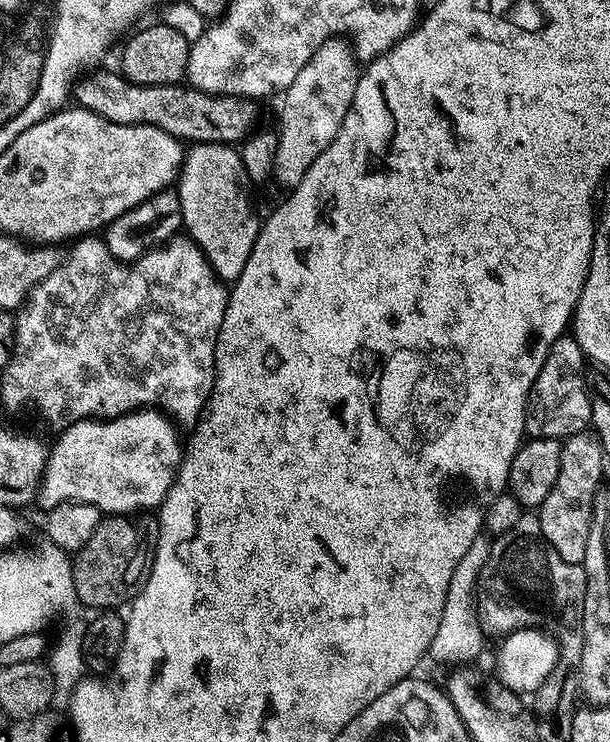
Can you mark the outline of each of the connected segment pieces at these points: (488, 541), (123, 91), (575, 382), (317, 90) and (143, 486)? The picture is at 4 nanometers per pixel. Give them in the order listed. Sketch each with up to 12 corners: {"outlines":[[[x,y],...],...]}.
{"outlines":[[[481,530],[458,558],[431,655],[472,662],[486,637],[476,579],[492,549]],[[116,70],[75,81],[75,103],[115,124],[232,146],[255,103]],[[559,336],[528,392],[531,439],[591,425],[586,357]],[[333,38],[284,89],[271,179],[306,178],[350,110],[358,62]],[[163,411],[73,420],[38,504],[159,509],[182,459]]]}

